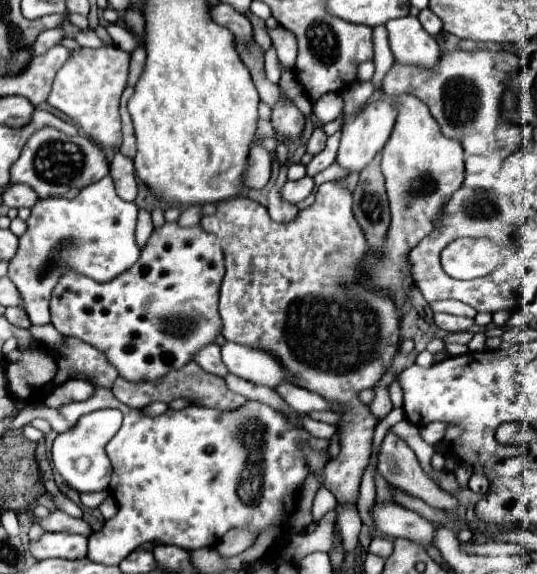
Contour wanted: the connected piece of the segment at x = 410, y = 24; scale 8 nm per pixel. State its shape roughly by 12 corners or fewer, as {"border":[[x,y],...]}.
{"border":[[418,18],[386,22],[394,62],[434,70],[442,58]]}

